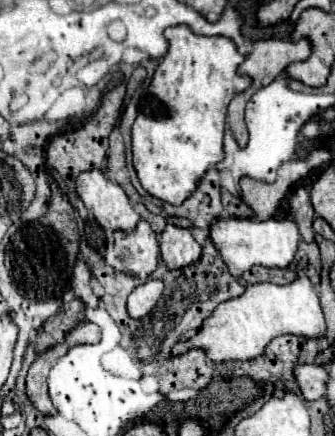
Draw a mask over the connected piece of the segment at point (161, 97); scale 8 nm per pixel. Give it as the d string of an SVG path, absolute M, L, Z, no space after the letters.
M172 26L164 32L164 38L168 40L168 52L166 56L162 58L162 62L158 64L156 72L154 72L154 78L150 82L150 92L146 92L142 96L142 104L138 106L138 118L132 126L132 152L134 152L134 168L136 168L136 174L138 174L138 180L142 184L142 188L152 194L154 198L160 198L164 202L170 202L170 204L182 204L194 190L196 190L196 184L198 180L202 178L202 174L212 166L212 164L218 164L222 158L224 158L224 152L222 152L222 136L224 136L224 126L226 126L226 108L230 104L230 100L240 94L242 90L246 90L250 86L250 78L248 76L238 76L236 74L236 68L244 62L244 56L238 54L236 50L236 44L230 40L230 38L224 38L224 36L196 36L194 32L190 32L186 26Z

